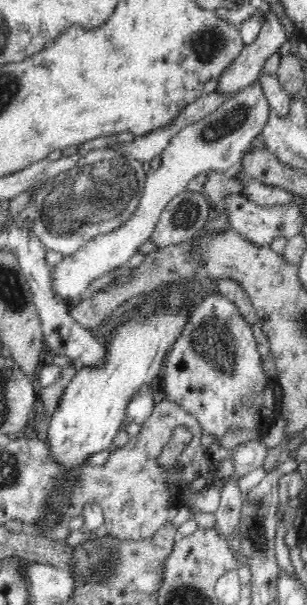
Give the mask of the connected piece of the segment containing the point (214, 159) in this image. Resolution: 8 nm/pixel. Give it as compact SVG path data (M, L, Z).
M255 81L219 105L207 117L188 125L173 136L160 153L159 167L146 175L141 201L129 221L109 233L95 236L76 252L65 256L55 268L51 268L52 289L61 301L74 303L74 298L81 295L91 285L91 281L129 261L138 247L150 239L150 233L155 229L163 208L186 189L193 177L203 171L228 173L233 169L241 161L242 153L250 146L251 140L263 131L270 110L260 83Z

